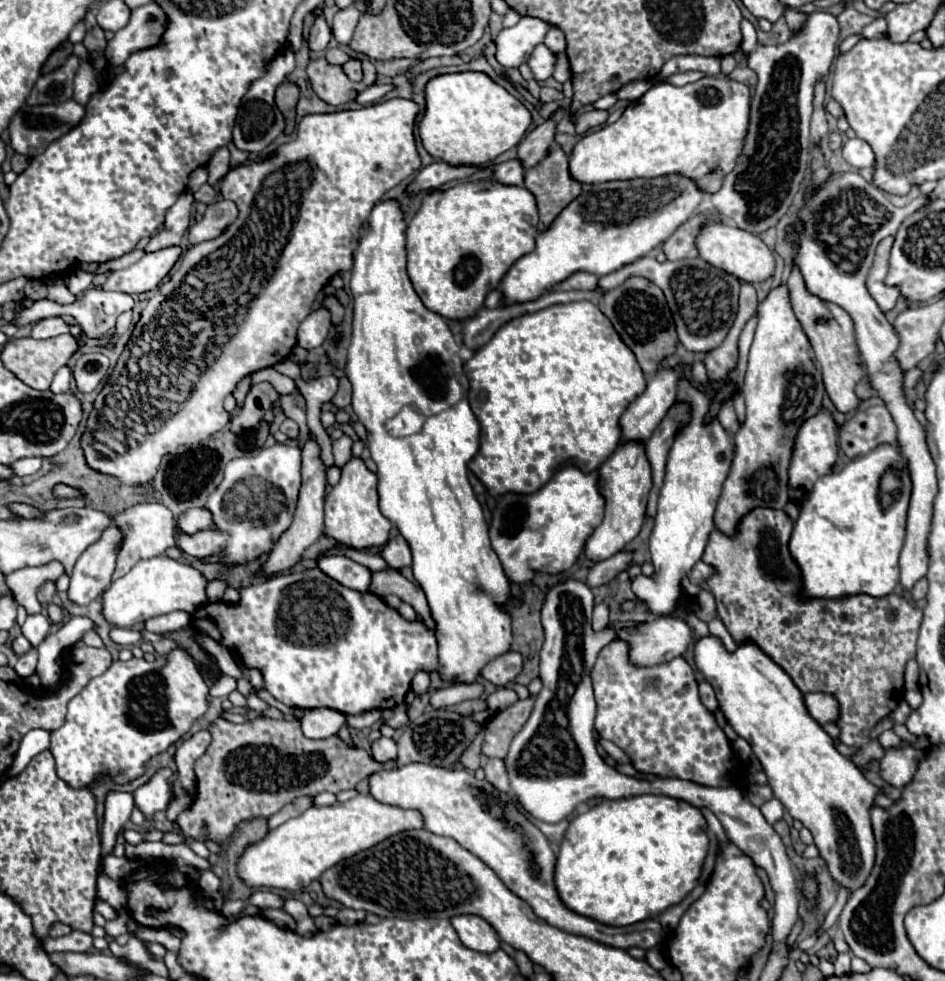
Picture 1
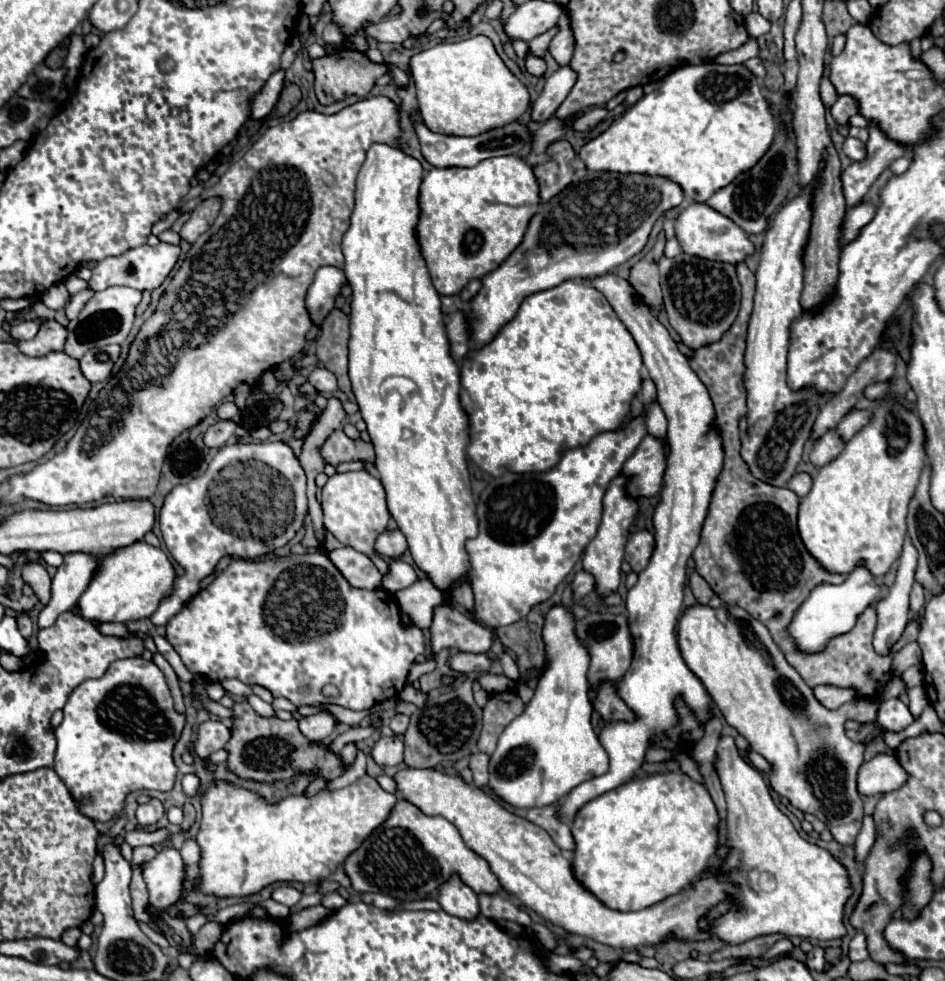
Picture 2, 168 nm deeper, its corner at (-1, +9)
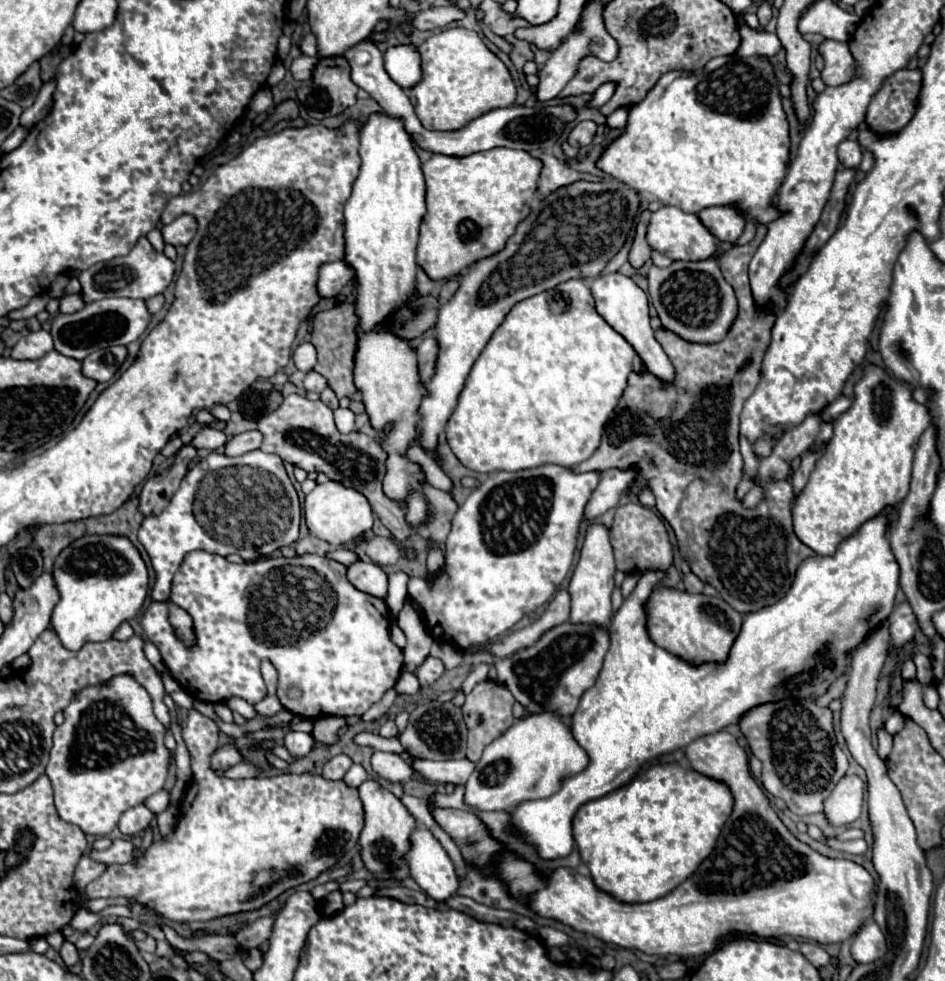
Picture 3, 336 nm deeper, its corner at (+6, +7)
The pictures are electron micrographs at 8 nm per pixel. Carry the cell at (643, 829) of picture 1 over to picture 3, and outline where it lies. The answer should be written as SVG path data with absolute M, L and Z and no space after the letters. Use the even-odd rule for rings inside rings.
M667 763L667 765L651 765L649 767L649 773L639 773L635 779L631 779L627 785L599 797L599 799L593 799L585 805L579 807L579 811L575 813L575 819L573 819L573 837L575 837L575 843L579 847L579 857L581 861L589 867L591 871L591 877L593 877L593 883L599 891L605 891L609 895L613 895L613 899L621 901L621 903L647 903L647 901L653 901L653 899L659 899L661 895L667 895L669 891L673 891L673 887L681 885L699 865L701 861L713 851L715 847L715 841L727 821L727 817L731 815L731 809L733 809L733 797L731 797L731 791L719 783L719 781L713 781L693 769L687 769L687 767L679 767L677 763Z

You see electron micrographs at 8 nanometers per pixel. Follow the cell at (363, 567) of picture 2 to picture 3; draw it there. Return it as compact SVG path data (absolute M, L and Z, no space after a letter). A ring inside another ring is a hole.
M355 561L347 567L347 579L363 593L385 599L387 595L387 575L377 563Z

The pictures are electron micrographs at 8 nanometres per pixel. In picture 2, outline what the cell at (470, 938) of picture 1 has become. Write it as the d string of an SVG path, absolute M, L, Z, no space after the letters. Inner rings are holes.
M452 875L438 887L438 903L450 915L472 919L478 915L478 897L476 893L460 881L458 875Z

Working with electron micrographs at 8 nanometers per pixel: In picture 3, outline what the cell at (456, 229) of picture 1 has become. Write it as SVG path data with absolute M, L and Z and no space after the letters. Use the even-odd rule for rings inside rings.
M495 147L489 151L473 153L469 157L447 157L433 155L423 163L423 175L427 185L427 215L421 225L419 245L417 245L417 263L433 279L449 279L459 275L465 267L473 267L479 259L499 253L507 239L515 233L519 221L531 213L531 199L537 189L537 177L541 171L541 161L531 157L525 151Z

